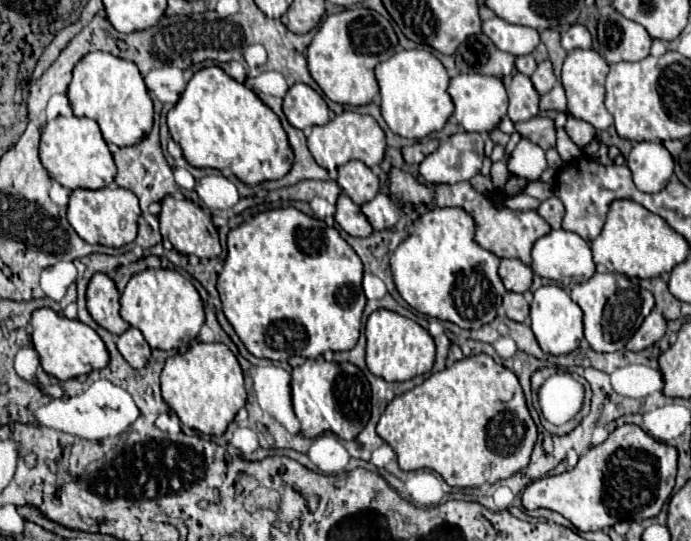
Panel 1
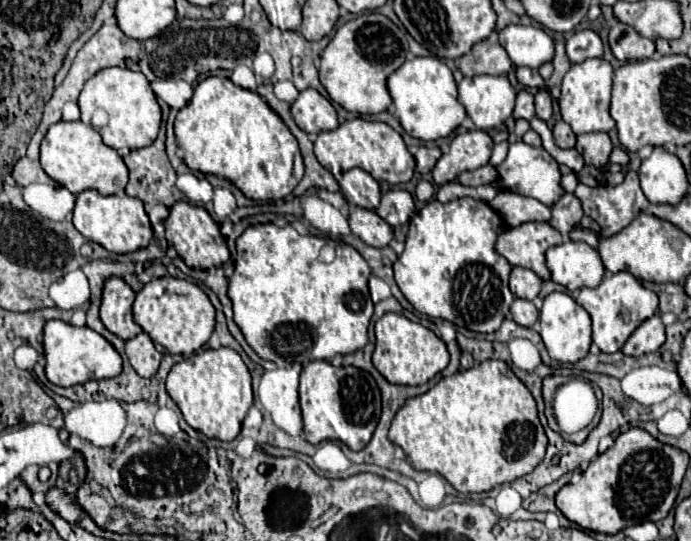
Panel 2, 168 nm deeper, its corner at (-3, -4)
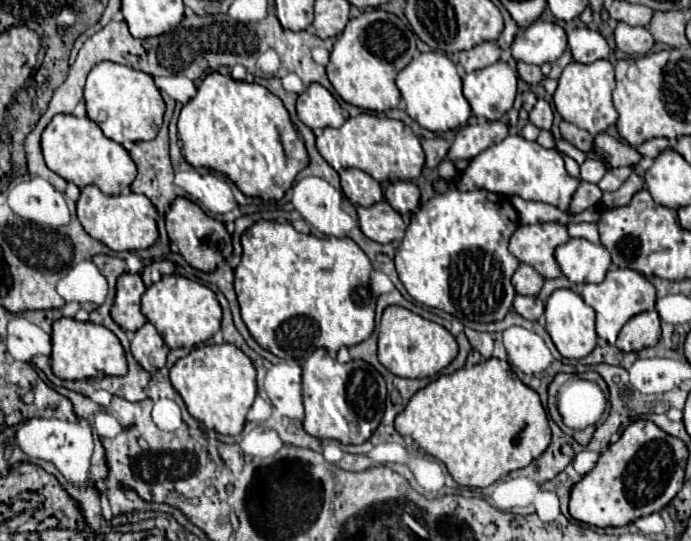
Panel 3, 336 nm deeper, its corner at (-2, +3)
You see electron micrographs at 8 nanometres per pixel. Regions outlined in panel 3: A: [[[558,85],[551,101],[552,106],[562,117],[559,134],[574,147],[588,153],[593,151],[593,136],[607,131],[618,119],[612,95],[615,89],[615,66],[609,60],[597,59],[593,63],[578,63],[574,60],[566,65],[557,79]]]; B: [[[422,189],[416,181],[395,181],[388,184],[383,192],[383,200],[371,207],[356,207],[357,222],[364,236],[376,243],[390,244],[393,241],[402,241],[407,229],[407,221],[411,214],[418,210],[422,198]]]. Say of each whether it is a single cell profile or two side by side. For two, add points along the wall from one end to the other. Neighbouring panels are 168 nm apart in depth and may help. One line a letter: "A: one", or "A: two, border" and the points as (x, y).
A: two, border (563, 120), (583, 128), (592, 136)
B: two, border (383, 200), (394, 209), (404, 218)

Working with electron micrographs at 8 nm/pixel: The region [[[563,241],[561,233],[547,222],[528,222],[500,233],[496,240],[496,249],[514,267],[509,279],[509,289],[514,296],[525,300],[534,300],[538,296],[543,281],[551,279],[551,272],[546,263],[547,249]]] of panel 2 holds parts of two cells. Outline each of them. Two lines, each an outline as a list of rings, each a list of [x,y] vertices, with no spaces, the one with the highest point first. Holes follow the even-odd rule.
[[[528,222],[500,233],[496,249],[511,265],[533,270],[541,280],[550,280],[551,272],[546,263],[547,249],[563,243],[556,228],[547,222]]]
[[[514,266],[509,279],[509,289],[514,296],[534,300],[542,289],[541,284],[543,280],[533,270]]]

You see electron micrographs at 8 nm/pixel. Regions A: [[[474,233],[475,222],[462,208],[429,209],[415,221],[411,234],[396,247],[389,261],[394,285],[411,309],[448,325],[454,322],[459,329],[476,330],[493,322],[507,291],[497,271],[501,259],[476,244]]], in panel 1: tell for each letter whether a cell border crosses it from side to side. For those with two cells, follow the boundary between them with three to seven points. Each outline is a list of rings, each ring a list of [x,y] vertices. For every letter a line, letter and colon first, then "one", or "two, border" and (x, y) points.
A: one

